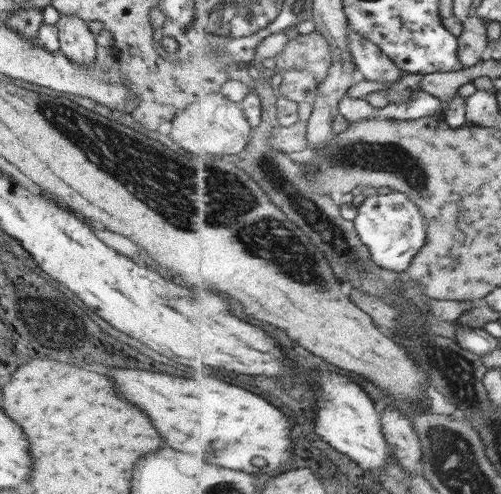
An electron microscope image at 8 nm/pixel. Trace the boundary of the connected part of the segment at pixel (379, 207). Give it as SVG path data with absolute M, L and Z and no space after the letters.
M393 191L386 195L368 197L358 209L356 227L372 251L373 258L387 270L406 274L413 269L417 254L424 251L428 243L428 218L420 206L404 192Z

